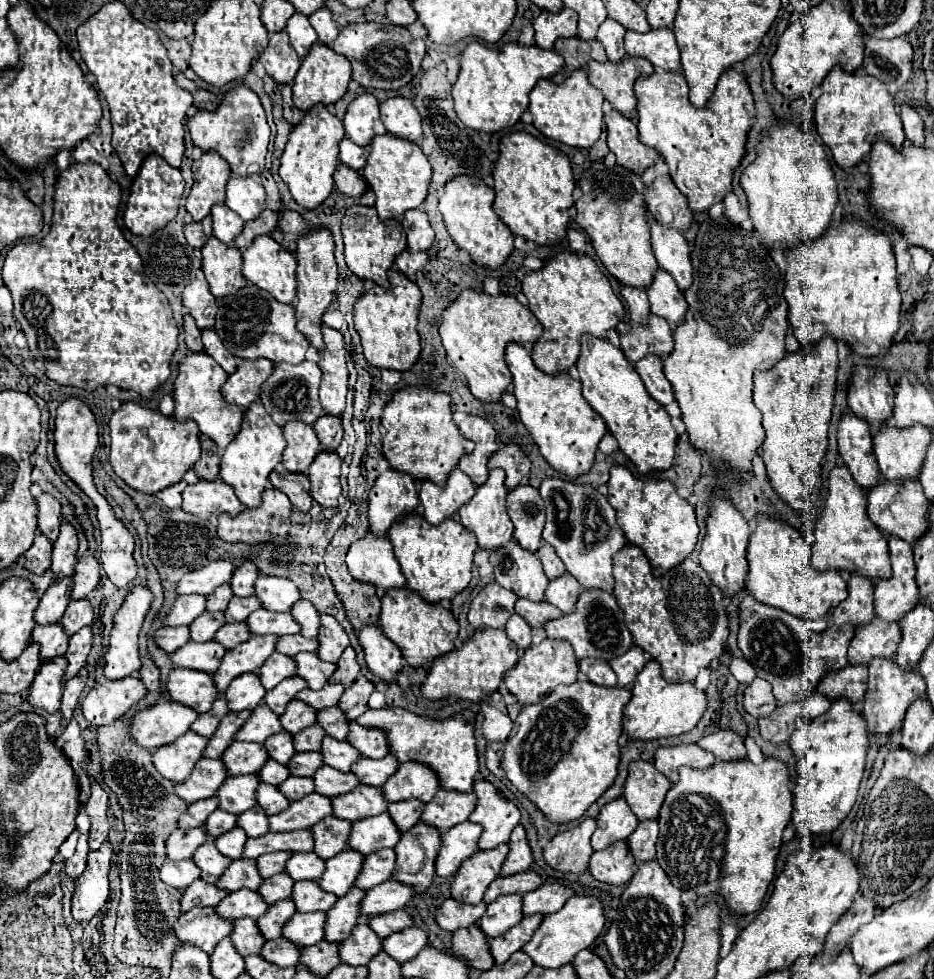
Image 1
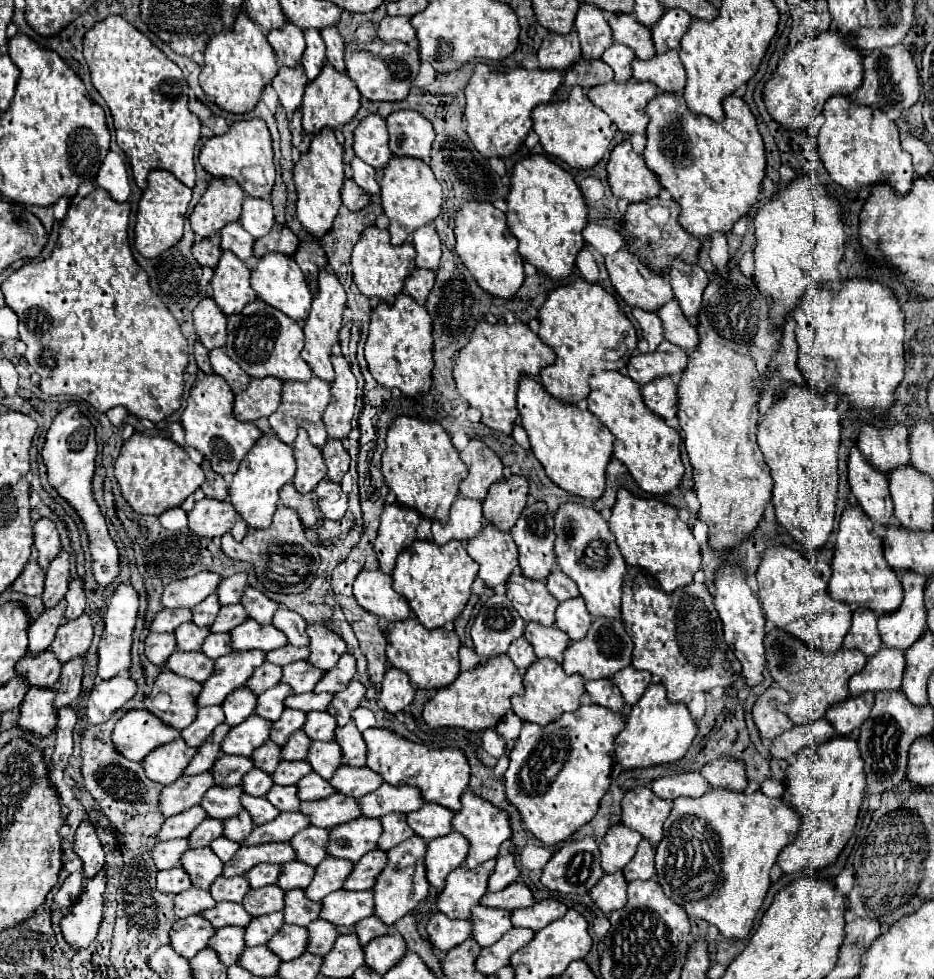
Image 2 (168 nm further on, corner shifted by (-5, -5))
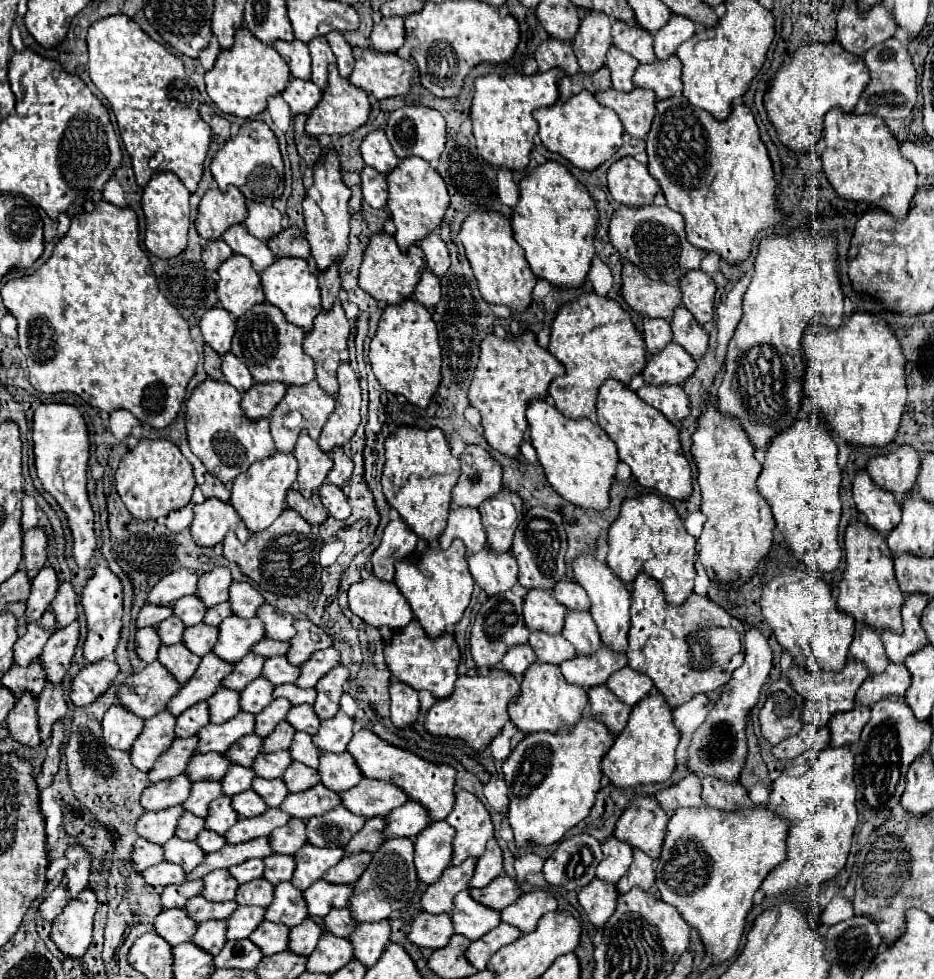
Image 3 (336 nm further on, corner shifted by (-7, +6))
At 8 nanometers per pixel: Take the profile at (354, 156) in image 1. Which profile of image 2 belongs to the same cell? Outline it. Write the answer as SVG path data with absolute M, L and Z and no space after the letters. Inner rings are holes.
M354 157L352 161L352 171L354 171L354 181L366 191L366 195L374 197L380 193L380 185L376 181L376 171L372 167L368 167L366 163L362 163L358 157Z

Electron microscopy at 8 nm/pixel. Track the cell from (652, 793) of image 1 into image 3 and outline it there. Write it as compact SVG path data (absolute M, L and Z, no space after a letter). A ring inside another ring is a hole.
M634 796L616 822L614 836L634 848L644 850L650 858L660 856L668 816L652 796Z

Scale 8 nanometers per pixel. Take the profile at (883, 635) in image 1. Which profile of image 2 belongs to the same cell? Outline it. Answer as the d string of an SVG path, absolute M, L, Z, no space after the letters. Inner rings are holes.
M882 647L874 659L868 659L866 667L850 679L850 695L858 697L864 693L896 691L902 685L904 675L904 653Z

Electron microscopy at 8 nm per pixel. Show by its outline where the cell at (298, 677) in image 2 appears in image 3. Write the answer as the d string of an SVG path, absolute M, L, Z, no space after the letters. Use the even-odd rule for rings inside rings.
M274 656L266 660L262 676L270 680L274 686L288 684L288 682L296 682L296 676L300 676L300 668L294 664L288 664L286 656Z

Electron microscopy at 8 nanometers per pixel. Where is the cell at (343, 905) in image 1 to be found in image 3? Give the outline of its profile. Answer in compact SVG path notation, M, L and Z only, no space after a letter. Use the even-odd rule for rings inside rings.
M306 918L302 924L298 924L290 930L290 948L288 950L310 956L312 950L316 948L320 934L322 934L322 926L316 924L312 918Z

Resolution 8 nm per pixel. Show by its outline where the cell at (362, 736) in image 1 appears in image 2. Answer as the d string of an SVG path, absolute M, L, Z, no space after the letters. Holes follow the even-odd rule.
M350 721L348 725L334 731L336 743L340 745L342 761L346 765L362 767L366 765L366 743L362 739L362 733L356 729L356 725Z

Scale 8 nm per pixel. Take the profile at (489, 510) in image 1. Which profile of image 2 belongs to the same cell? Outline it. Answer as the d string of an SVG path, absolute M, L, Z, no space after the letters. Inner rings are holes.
M484 525L482 535L466 543L466 551L480 567L476 577L490 589L506 585L518 567L518 549L512 535L492 529L490 525Z

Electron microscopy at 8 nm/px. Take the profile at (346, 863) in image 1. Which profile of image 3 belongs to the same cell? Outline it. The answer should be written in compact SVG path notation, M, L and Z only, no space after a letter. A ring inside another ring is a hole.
M306 844L296 852L296 872L292 878L292 884L300 890L310 888L316 880L324 876L324 872L332 866L336 866L344 858L344 848L316 848L312 844Z

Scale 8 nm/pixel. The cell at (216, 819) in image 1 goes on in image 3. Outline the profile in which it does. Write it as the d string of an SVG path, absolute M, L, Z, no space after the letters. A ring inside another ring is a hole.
M184 812L180 824L176 828L176 836L182 840L196 840L198 832L204 830L204 818L192 816L192 812Z

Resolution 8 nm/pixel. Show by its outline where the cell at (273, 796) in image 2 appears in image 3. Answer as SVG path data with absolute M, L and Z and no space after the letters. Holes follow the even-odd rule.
M256 778L256 780L252 782L252 790L258 792L258 794L264 798L264 802L266 802L268 806L274 806L274 808L276 808L278 804L282 804L284 798L288 796L288 786L284 784L282 778L274 778L274 780Z

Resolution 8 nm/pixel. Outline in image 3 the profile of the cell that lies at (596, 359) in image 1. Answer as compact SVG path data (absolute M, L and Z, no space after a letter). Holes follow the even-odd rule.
M608 378L598 392L596 402L598 424L608 432L608 436L618 446L618 456L632 468L632 476L638 484L652 488L668 498L686 500L692 492L692 474L686 456L682 454L678 428L656 408L646 406L640 396L636 396L630 386Z

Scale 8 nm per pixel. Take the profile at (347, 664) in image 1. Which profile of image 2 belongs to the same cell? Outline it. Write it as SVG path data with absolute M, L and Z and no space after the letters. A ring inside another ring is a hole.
M344 653L338 663L324 673L324 677L316 683L314 693L338 693L342 691L342 687L346 687L346 683L350 683L350 679L354 679L356 675L356 659L350 653Z

